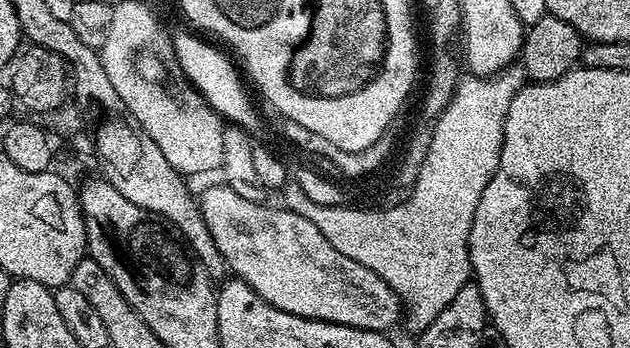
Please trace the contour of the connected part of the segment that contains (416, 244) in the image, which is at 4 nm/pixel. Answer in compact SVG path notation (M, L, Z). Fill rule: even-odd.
M519 64L508 66L490 78L462 77L450 100L453 106L439 120L437 136L422 171L421 181L408 191L409 199L398 206L389 206L386 210L363 210L367 208L353 207L351 204L324 206L311 200L297 180L286 181L280 191L284 209L311 220L311 224L315 224L315 228L319 228L319 232L323 232L323 236L327 236L327 240L331 240L331 244L343 252L343 256L351 256L351 260L363 264L363 268L371 268L375 276L387 280L401 300L404 325L409 325L413 332L427 329L431 320L435 320L435 316L439 316L439 312L451 304L459 288L471 281L469 237L475 220L475 208L479 208L479 196L483 196L483 188L487 188L499 164L507 108L511 108L511 100L526 82L525 69Z

